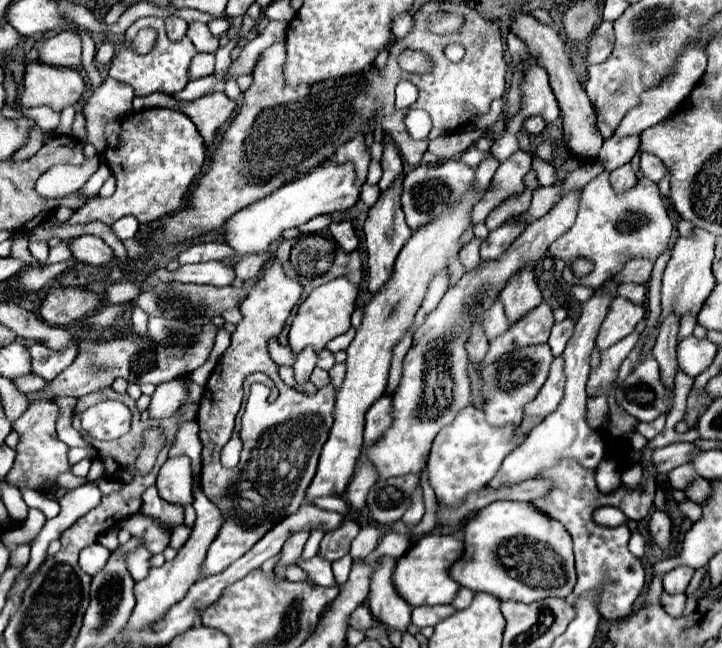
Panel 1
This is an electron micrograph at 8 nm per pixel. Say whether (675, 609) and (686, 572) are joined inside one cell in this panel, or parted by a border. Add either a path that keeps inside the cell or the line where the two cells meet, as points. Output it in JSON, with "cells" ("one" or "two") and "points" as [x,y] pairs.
{"cells":"two","points":[[663,592],[669,593],[670,595],[685,593]]}

